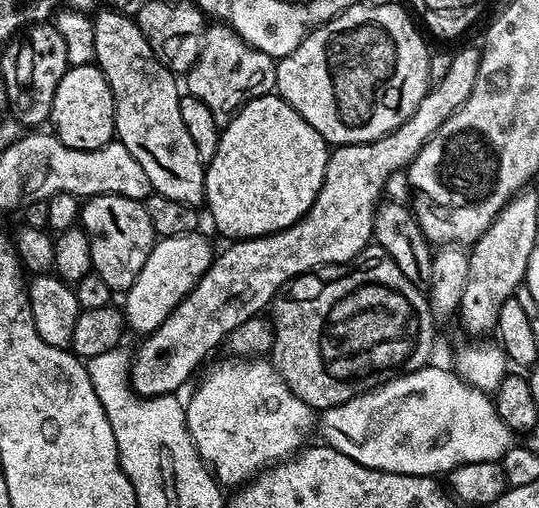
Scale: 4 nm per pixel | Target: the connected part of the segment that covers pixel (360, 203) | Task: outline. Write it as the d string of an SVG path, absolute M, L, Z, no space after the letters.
M477 45L454 54L452 65L444 80L433 83L427 90L424 100L416 104L416 112L400 128L390 134L378 138L374 142L357 142L354 146L334 146L330 150L330 159L326 165L326 175L322 181L320 192L312 204L312 208L300 222L292 224L275 234L265 234L262 238L243 238L229 243L226 251L219 253L210 266L210 270L194 286L194 290L179 304L177 308L154 331L141 339L142 347L133 353L130 365L130 382L137 394L144 398L159 398L161 394L174 394L190 378L190 373L217 348L225 343L230 334L244 320L257 318L262 310L273 303L278 290L285 282L314 270L317 266L330 266L333 262L346 262L354 258L366 245L371 245L374 236L374 216L378 213L382 189L386 181L397 170L405 171L410 161L424 148L424 144L433 137L452 112L456 112L468 100L474 91L478 79L480 50Z

